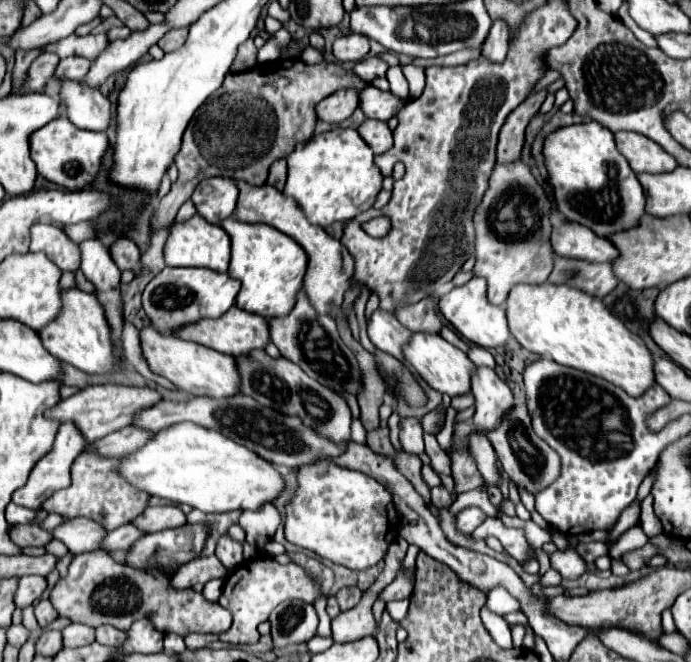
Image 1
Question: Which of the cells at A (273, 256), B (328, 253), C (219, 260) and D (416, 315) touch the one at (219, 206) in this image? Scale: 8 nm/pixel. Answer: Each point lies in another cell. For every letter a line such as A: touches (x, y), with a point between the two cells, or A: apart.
A: touches (226, 218)
B: touches (237, 196)
C: touches (206, 220)
D: apart

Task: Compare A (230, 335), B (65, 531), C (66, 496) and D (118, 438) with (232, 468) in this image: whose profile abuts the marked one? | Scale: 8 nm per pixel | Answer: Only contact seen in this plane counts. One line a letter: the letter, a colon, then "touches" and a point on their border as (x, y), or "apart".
A: apart
B: apart
C: touches (129, 481)
D: touches (139, 447)

